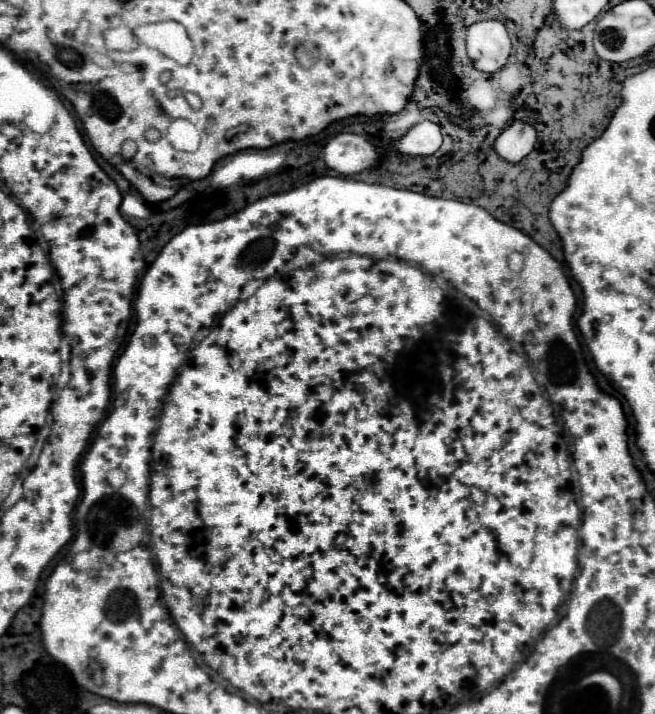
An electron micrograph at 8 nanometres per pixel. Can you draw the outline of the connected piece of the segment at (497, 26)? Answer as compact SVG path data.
M486 20L468 28L466 48L468 56L480 72L496 72L508 62L512 42L504 22Z

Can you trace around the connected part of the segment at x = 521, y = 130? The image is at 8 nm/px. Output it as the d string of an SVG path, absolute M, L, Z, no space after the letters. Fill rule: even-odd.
M514 120L496 140L494 148L500 158L510 164L522 162L536 146L536 130L530 124Z

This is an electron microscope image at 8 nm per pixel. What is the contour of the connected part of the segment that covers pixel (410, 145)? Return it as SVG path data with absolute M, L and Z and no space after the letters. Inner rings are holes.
M420 122L416 124L406 136L394 142L398 152L404 156L430 156L434 154L442 144L442 134L438 124L434 122Z

